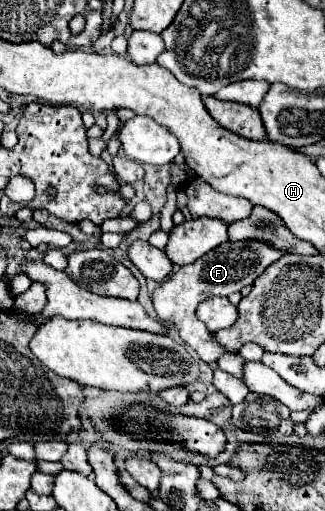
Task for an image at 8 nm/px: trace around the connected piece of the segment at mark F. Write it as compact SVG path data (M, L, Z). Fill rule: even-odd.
M227 241L223 245L219 245L219 249L213 249L211 253L203 255L201 259L179 267L175 273L169 275L169 281L161 283L153 295L153 307L157 311L157 317L161 319L161 323L173 325L177 327L181 339L185 341L185 345L193 347L197 351L197 355L209 363L209 361L217 361L225 351L215 343L215 339L211 337L211 333L207 331L207 327L203 323L199 323L197 315L195 315L195 307L213 297L213 295L221 295L227 297L235 291L241 291L245 285L251 285L273 261L277 261L283 253L273 249L267 243L259 243L259 241Z

